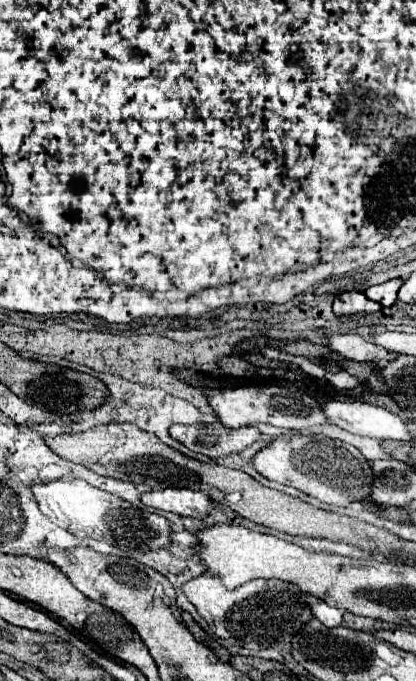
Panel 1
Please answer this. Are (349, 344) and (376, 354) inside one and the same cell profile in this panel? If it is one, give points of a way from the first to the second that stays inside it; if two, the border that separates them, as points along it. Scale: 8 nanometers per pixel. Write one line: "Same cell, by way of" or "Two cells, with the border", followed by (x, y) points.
Same cell, by way of (363, 347)

